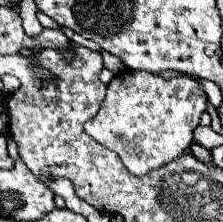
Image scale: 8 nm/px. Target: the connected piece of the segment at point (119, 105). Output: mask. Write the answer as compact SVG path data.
M121 71L107 85L99 113L85 123L85 131L101 145L115 151L123 165L137 177L177 159L193 141L193 129L205 111L207 95L189 77L161 79L147 71Z

